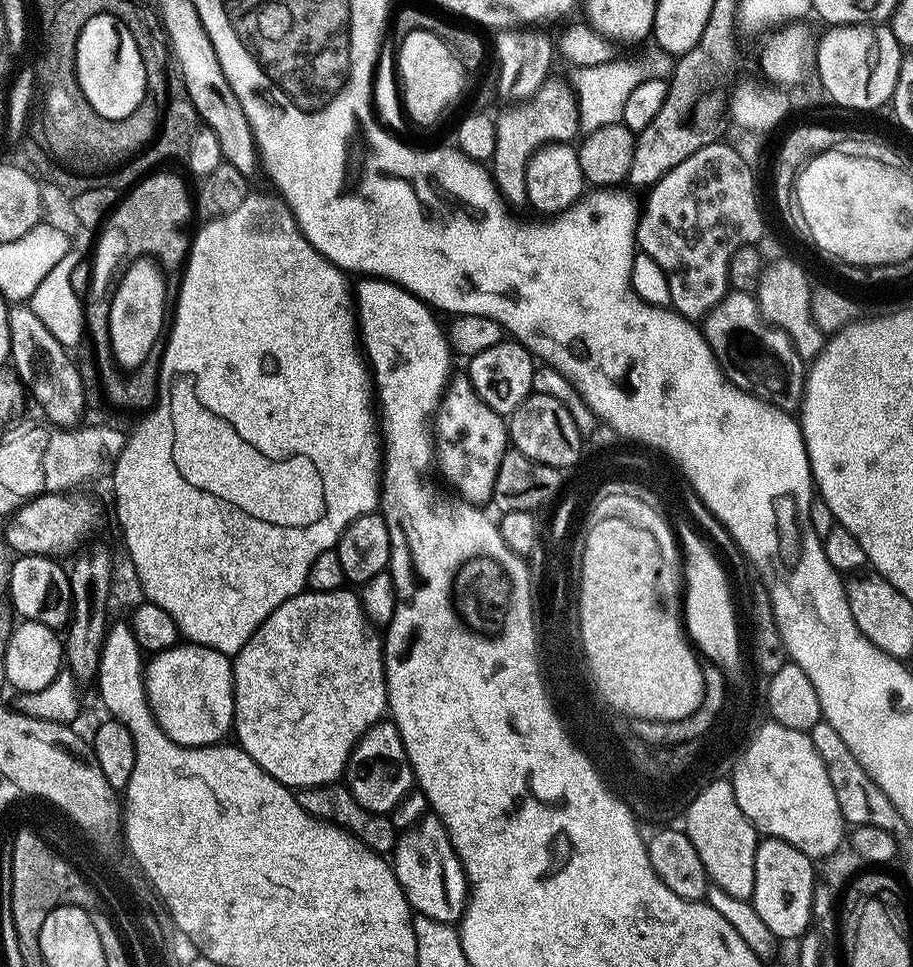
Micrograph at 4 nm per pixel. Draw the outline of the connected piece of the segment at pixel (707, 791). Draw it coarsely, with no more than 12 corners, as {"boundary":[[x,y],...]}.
{"boundary":[[731,779],[683,809],[709,881],[751,901],[758,833]]}

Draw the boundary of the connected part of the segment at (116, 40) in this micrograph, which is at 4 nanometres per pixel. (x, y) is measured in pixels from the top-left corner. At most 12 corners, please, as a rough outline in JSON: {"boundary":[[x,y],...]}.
{"boundary":[[98,14],[76,43],[82,94],[107,120],[144,97],[140,46]]}

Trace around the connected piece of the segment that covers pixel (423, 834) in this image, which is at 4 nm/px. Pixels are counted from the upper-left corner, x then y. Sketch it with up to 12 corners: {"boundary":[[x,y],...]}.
{"boundary":[[428,814],[401,835],[396,877],[413,913],[459,925],[468,878]]}

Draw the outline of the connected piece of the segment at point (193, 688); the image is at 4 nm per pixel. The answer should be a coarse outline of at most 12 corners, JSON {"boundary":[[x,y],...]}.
{"boundary":[[191,642],[144,669],[160,729],[187,748],[233,731],[232,660]]}

